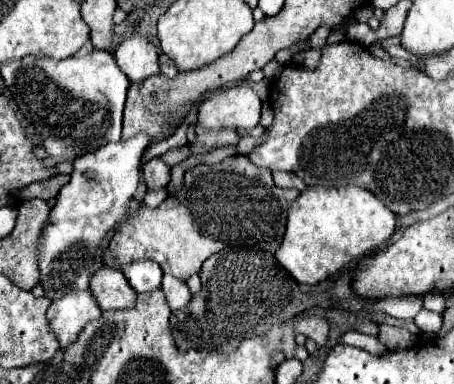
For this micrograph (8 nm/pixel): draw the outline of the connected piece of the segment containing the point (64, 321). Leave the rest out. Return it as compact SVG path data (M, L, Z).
M90 289L84 291L70 291L68 295L52 301L48 309L48 321L50 329L56 333L60 347L68 347L76 341L80 329L90 323L92 319L98 319L102 315L96 299L92 297Z

